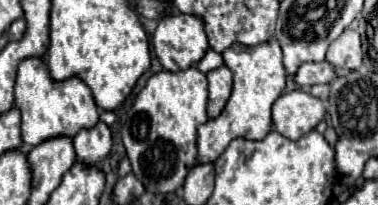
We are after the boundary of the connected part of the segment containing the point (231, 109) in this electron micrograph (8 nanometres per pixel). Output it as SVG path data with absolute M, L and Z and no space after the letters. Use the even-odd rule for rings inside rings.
M276 40L256 44L254 48L246 48L244 44L232 44L230 48L226 48L226 52L222 52L222 56L224 64L234 74L234 90L222 114L198 128L198 162L216 160L226 150L230 140L238 136L244 136L248 140L262 140L272 128L270 108L284 90L286 70L282 64L282 50L278 48Z

